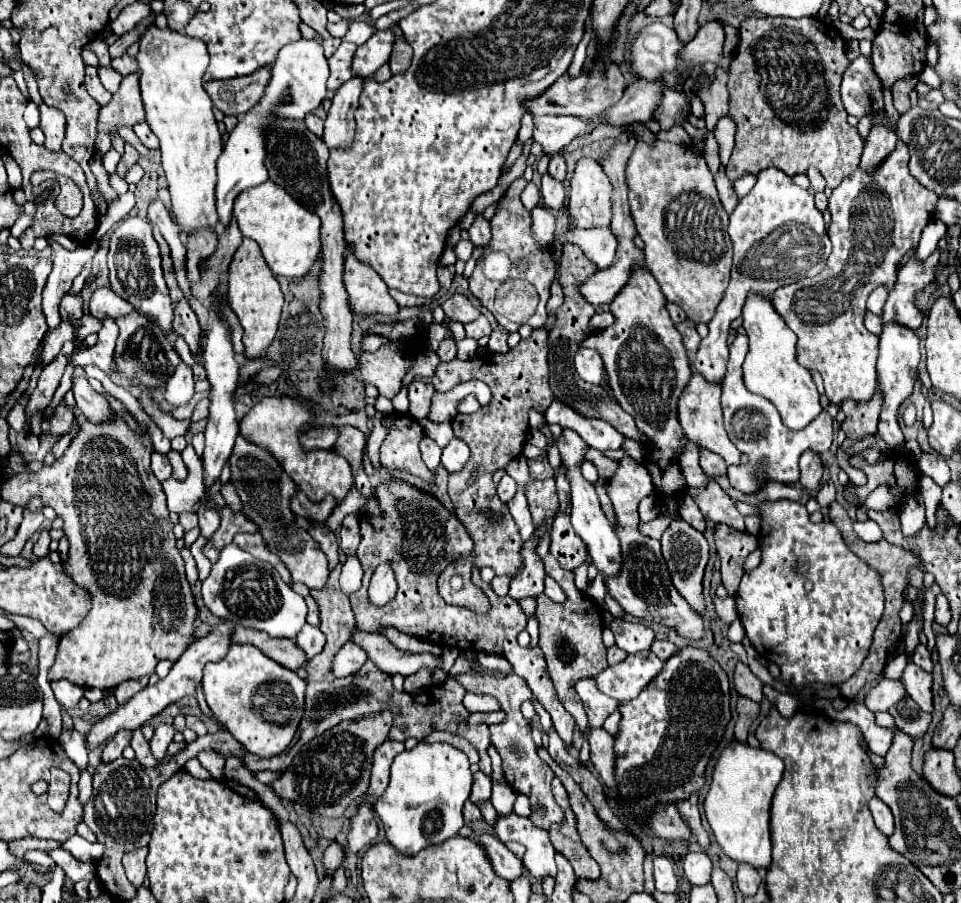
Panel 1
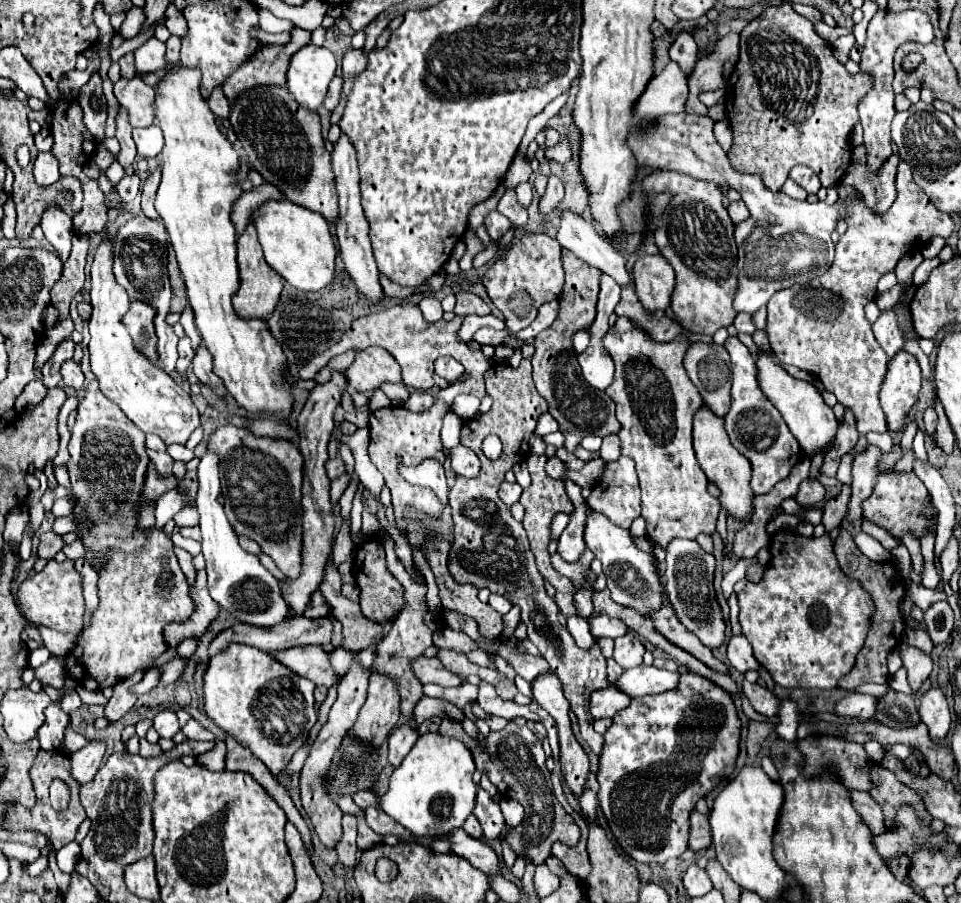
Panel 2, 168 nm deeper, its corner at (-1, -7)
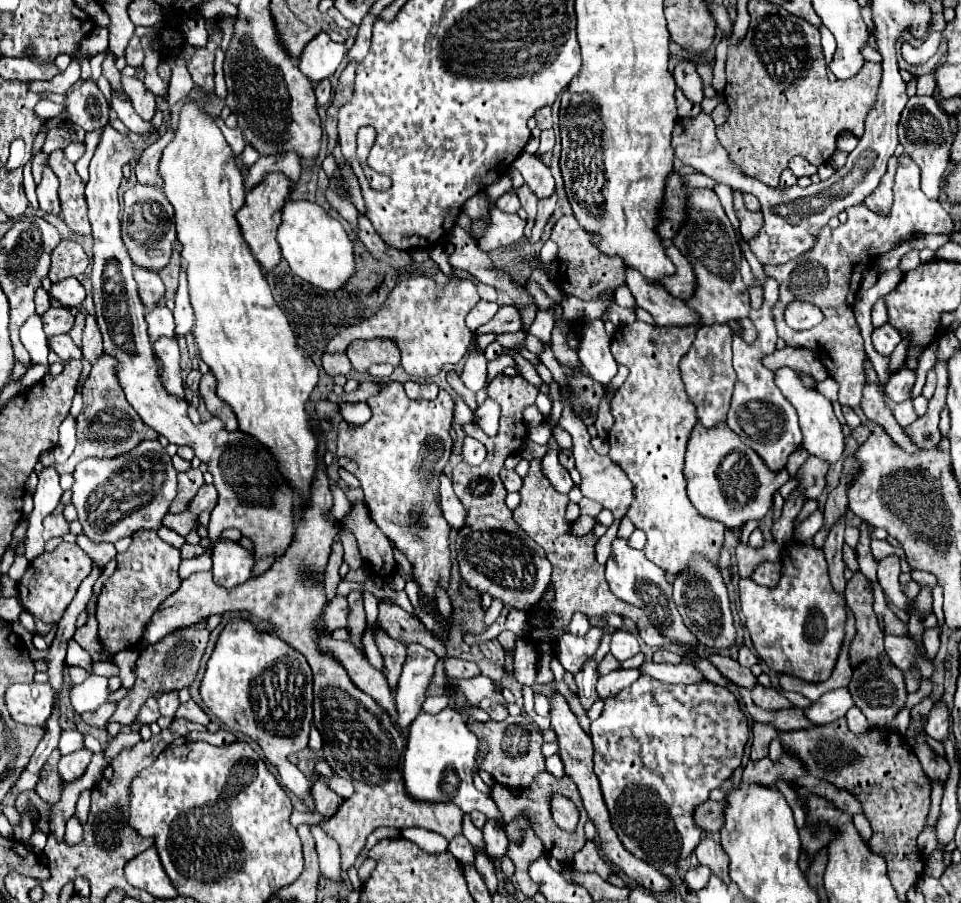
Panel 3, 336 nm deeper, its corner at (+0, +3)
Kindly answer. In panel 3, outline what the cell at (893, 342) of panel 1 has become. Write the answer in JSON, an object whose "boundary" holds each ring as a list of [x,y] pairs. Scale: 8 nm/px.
{"boundary":[[[900,367],[896,373],[892,373],[892,377],[886,383],[886,395],[894,401],[894,403],[902,403],[910,397],[910,389],[914,387],[914,379],[916,373],[912,369]]]}

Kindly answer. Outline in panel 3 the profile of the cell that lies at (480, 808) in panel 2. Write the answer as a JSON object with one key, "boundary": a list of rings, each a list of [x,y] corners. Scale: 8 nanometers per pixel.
{"boundary":[[[486,821],[484,825],[484,839],[486,839],[486,851],[490,857],[504,857],[506,855],[506,845],[508,845],[508,839],[506,839],[506,831],[502,827],[502,823],[498,821]]]}

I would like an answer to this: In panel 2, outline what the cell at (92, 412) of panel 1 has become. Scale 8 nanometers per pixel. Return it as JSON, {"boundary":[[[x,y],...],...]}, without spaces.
{"boundary":[[[67,359],[61,367],[61,377],[65,381],[65,387],[67,389],[73,389],[73,391],[79,391],[83,387],[83,373],[81,373],[81,367],[79,363],[75,363],[73,359]]]}

